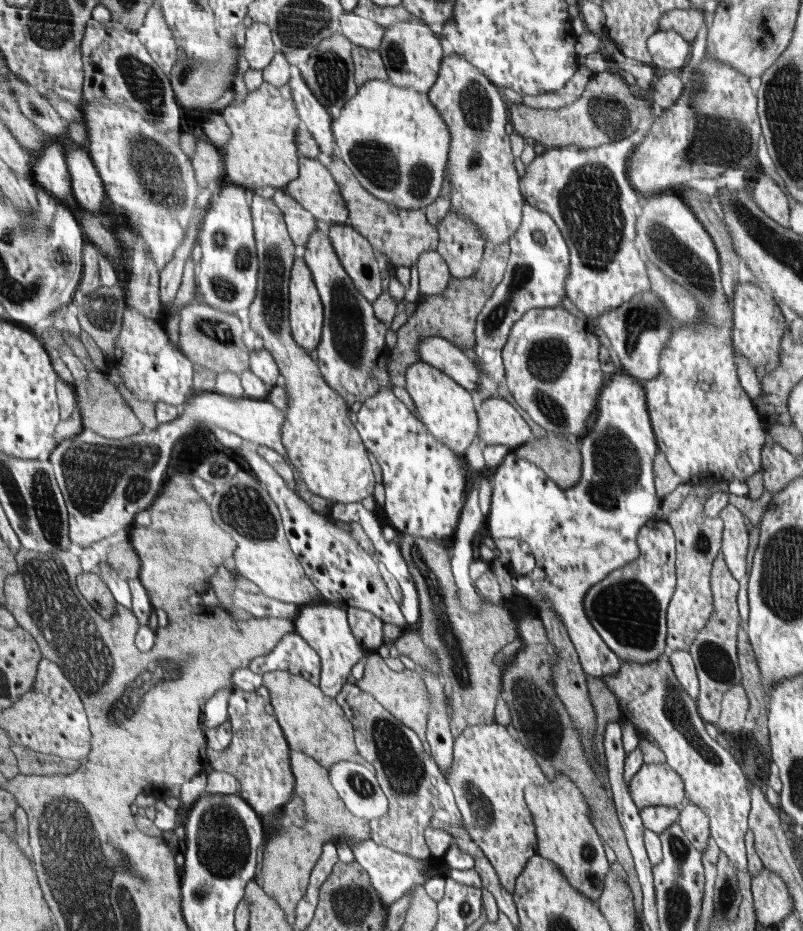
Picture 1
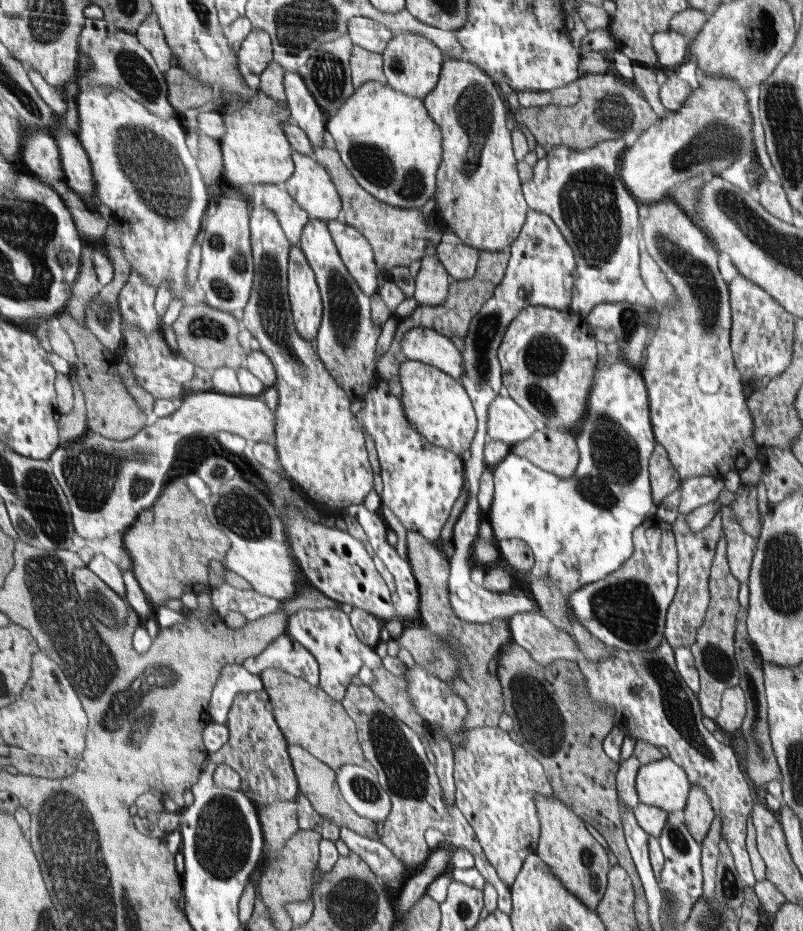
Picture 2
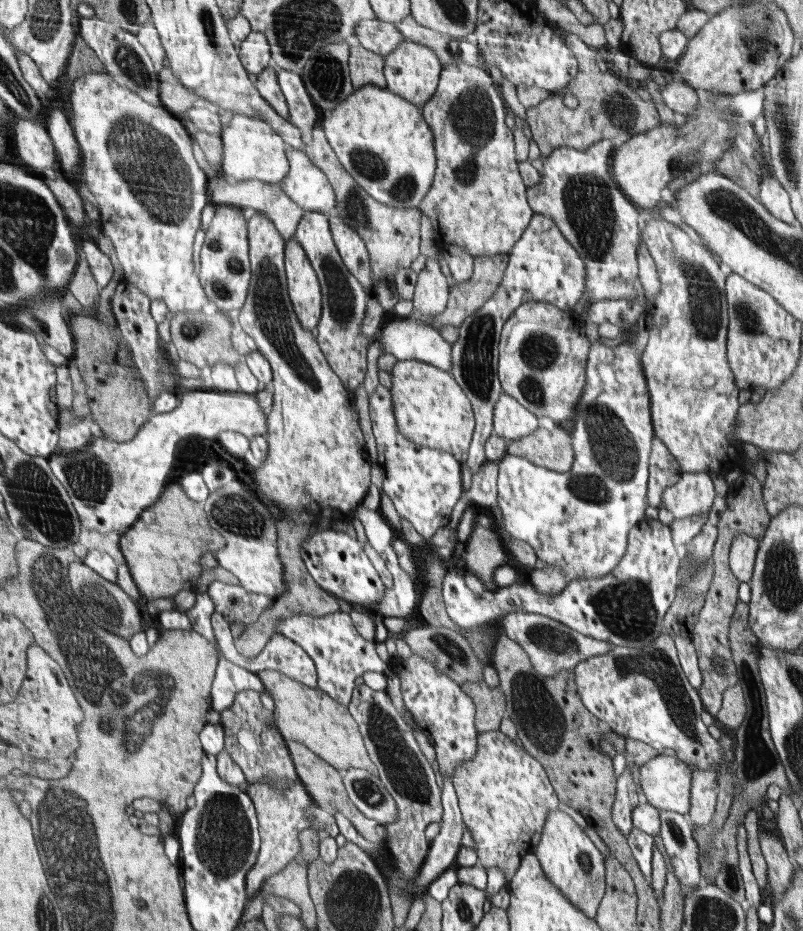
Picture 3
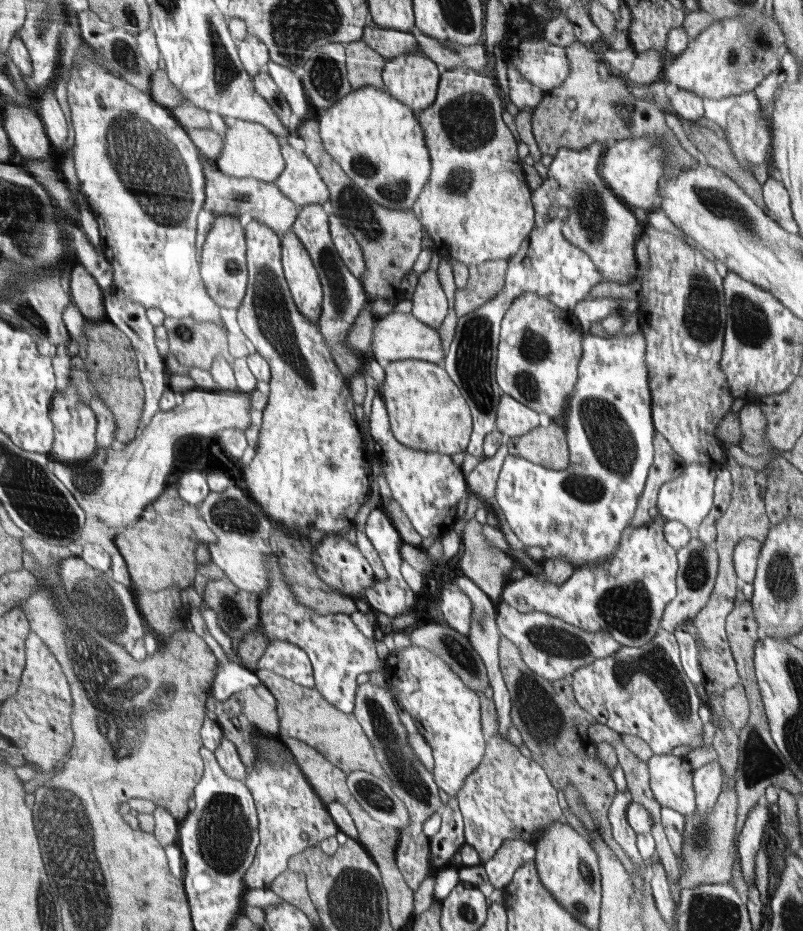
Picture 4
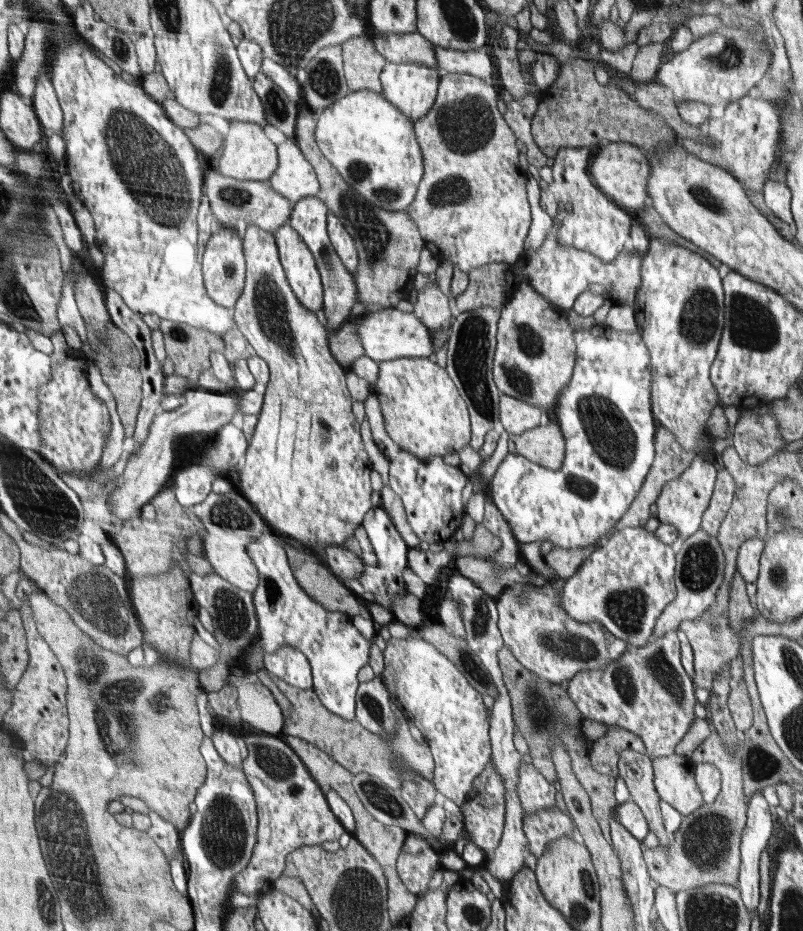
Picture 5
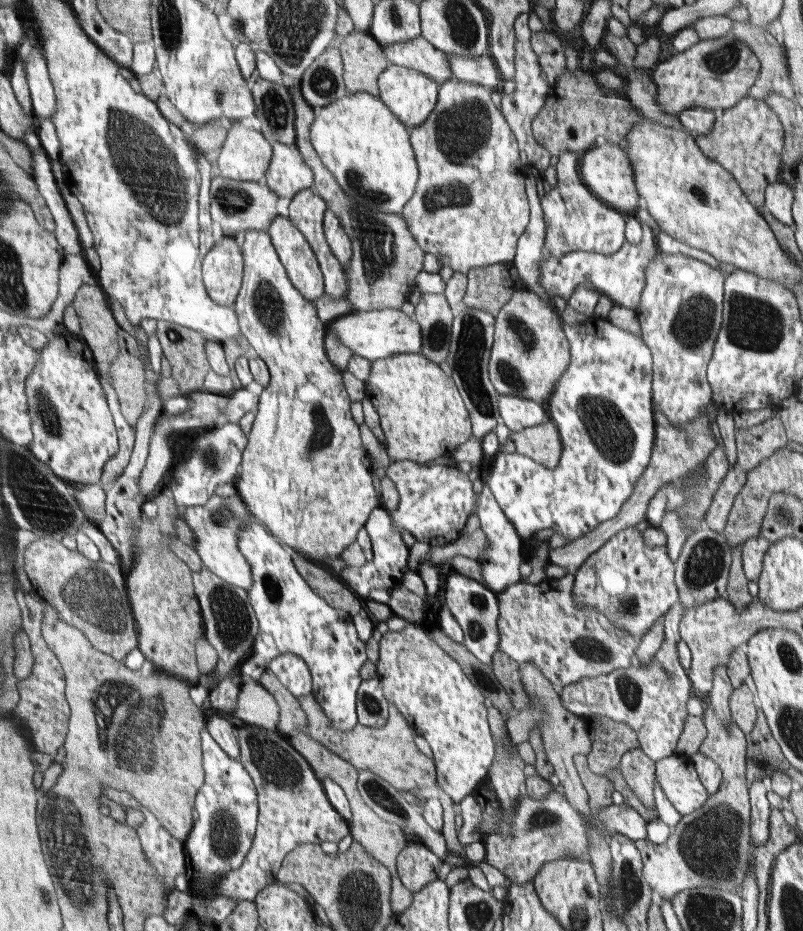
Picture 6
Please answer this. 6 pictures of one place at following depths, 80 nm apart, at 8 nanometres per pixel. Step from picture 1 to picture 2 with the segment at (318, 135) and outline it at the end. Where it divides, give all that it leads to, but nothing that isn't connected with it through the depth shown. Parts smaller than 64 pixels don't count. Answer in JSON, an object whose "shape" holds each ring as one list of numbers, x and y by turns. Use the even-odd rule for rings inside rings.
{"shape":[[285,71,283,83,287,98,287,108,289,108,289,111,291,112,289,114,290,122,298,125,302,131,306,132,306,135,309,135,310,143,312,143,314,147,324,146,324,142,326,142,324,140,324,132,326,132,328,114,317,104,316,100,314,100,300,71]]}

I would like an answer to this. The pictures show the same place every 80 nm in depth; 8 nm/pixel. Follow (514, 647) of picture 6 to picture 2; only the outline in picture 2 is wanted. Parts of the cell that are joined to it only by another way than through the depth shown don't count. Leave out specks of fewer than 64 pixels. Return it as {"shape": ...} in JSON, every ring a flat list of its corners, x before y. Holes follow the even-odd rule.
{"shape":[[525,611,509,618,512,641,532,655,540,666,550,666,558,660,578,661,578,644,571,633,558,630,550,619,536,611]]}

